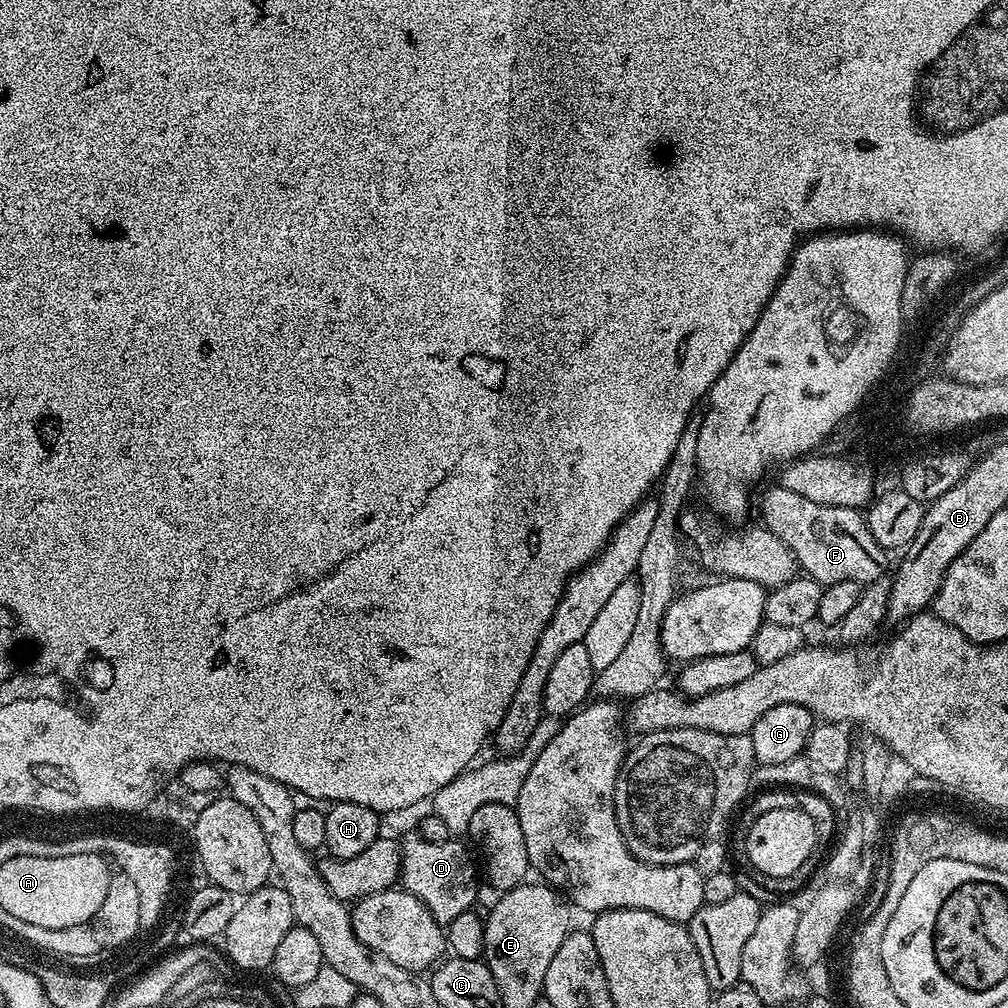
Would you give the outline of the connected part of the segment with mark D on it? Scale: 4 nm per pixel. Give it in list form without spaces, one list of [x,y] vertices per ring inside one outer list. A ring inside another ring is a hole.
[[[405,835],[400,844],[399,883],[402,885],[403,891],[414,894],[414,898],[418,898],[428,907],[430,914],[434,914],[434,918],[441,926],[450,925],[454,922],[454,918],[462,915],[463,912],[469,911],[473,907],[472,903],[476,900],[477,865],[475,864],[476,868],[472,865],[472,856],[459,844],[461,843],[459,839],[445,838],[446,840],[427,840],[426,837],[418,835]]]

